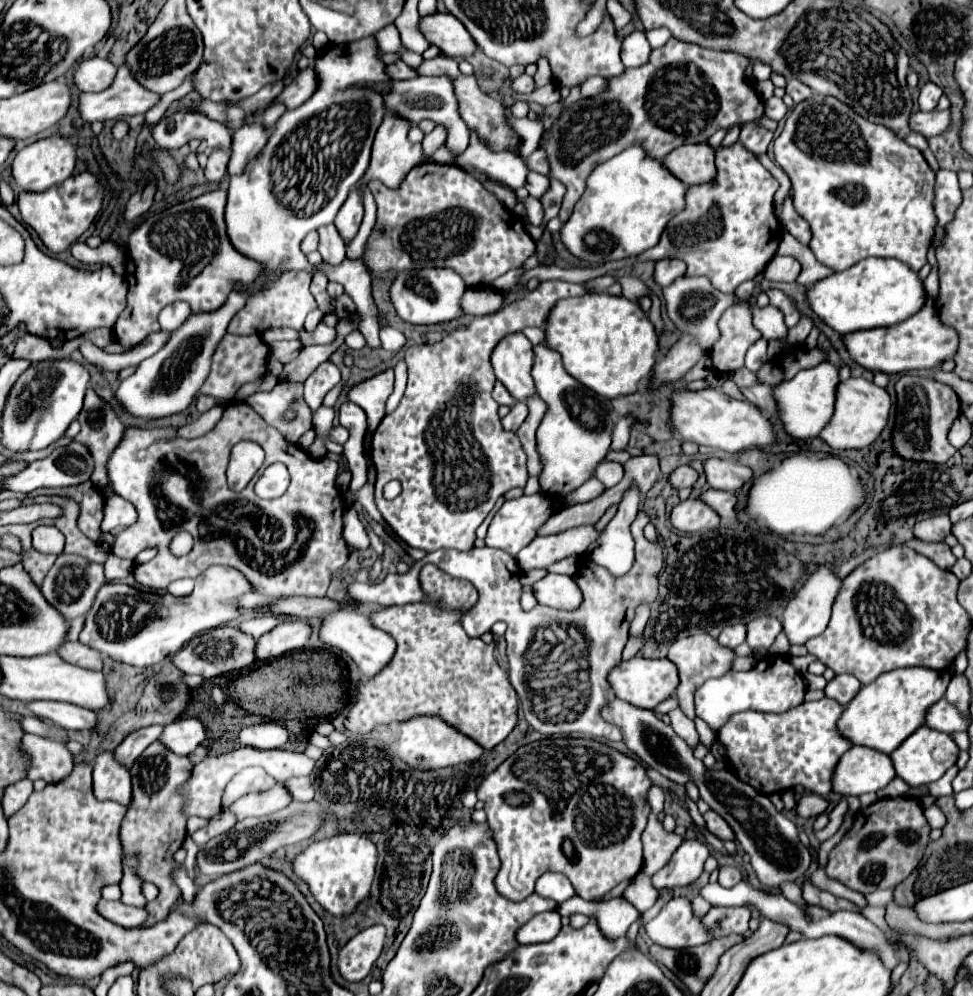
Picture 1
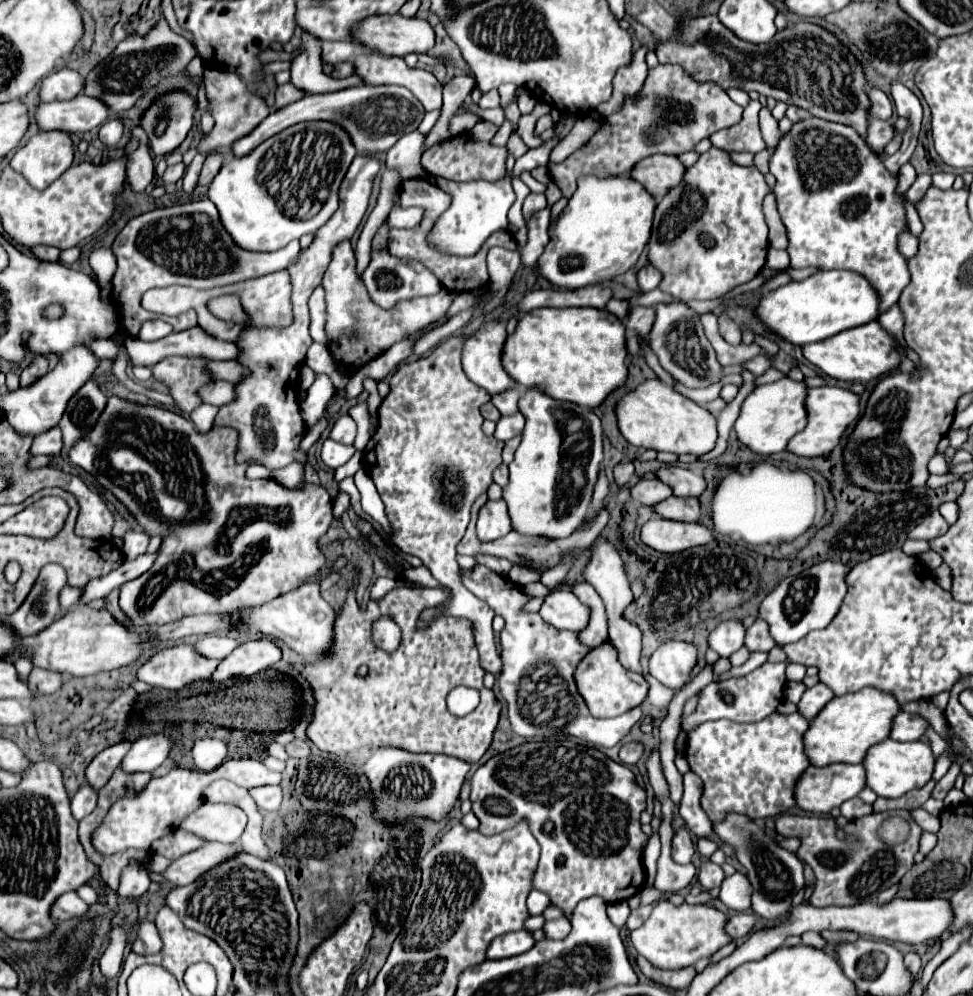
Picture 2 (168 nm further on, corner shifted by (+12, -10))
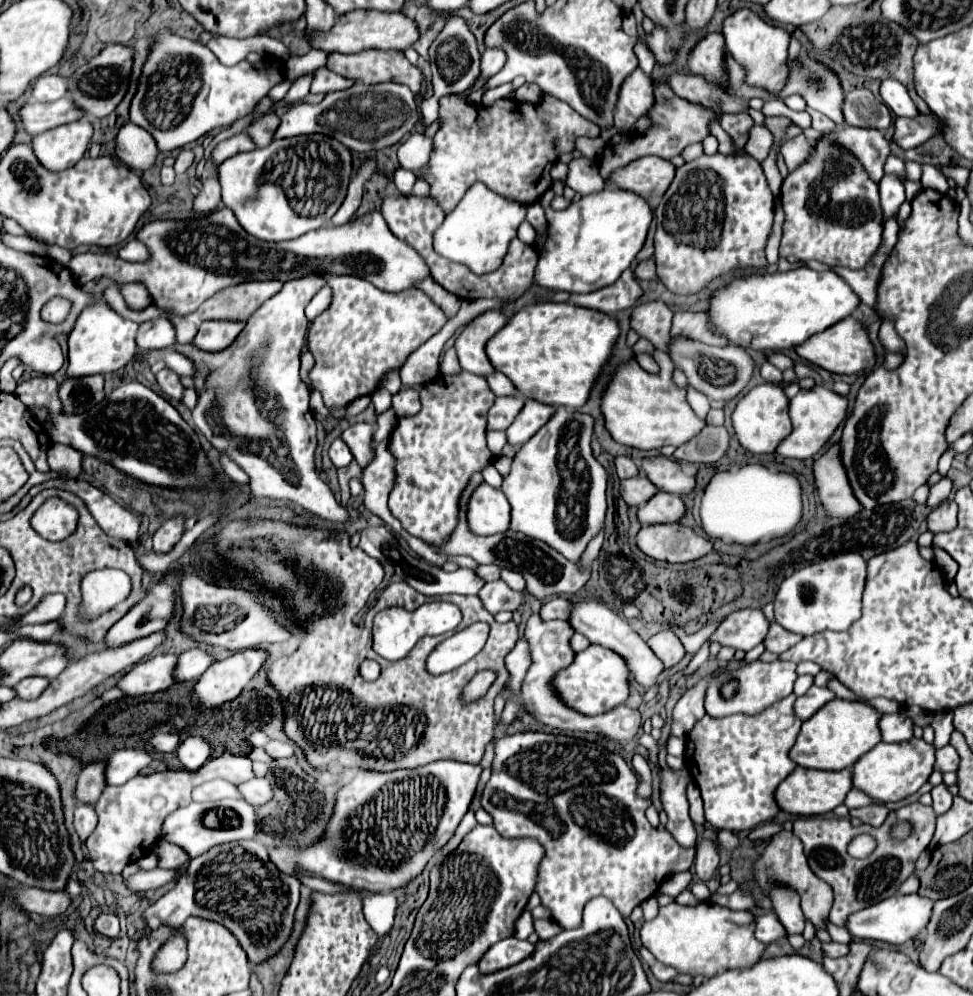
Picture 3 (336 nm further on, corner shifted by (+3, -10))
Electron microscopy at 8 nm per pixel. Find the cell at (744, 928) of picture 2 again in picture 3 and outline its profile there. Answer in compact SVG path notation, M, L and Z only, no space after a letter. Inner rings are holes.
M771 911L755 919L755 937L757 937L761 943L777 941L777 939L783 937L783 935L785 935L785 929L783 929L783 925L777 921L777 917L773 917Z

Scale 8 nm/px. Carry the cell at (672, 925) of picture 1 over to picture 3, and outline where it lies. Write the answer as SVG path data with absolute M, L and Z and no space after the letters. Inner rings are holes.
M675 901L667 907L659 907L659 915L653 921L643 923L641 943L663 965L693 977L713 977L727 969L749 967L761 959L765 949L765 945L753 937L753 915L749 911L733 911L713 903L685 907Z

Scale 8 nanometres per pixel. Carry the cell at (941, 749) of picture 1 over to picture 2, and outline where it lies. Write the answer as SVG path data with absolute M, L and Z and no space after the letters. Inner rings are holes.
M886 739L874 749L868 749L862 765L866 769L866 787L870 787L878 797L888 797L888 799L898 799L904 793L912 789L924 787L932 779L934 771L934 755L928 743L924 741L914 741L914 743L898 743L892 739Z

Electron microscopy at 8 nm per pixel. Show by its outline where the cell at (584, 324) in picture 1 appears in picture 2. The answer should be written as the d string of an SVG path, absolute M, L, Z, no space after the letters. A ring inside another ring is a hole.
M534 309L520 317L502 349L502 365L524 389L540 389L558 401L598 407L610 391L624 385L626 369L624 323L606 309Z

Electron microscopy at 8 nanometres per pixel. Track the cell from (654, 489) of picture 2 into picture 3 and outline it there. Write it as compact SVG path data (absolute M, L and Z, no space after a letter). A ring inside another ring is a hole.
M631 477L621 481L621 495L629 505L643 505L647 503L659 489L645 477Z

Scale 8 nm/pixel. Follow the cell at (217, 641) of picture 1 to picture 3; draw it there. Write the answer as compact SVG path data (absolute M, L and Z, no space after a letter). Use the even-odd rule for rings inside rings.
M163 653L147 661L141 661L119 681L117 687L123 689L131 697L165 691L175 683L173 673L177 667L177 659L179 655Z

